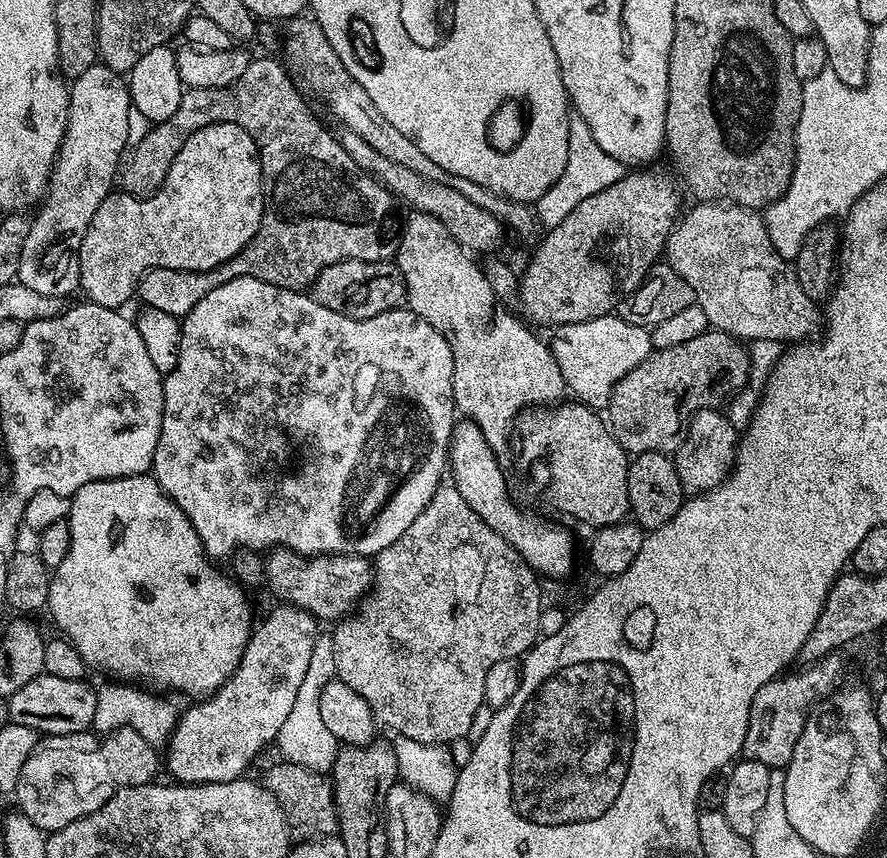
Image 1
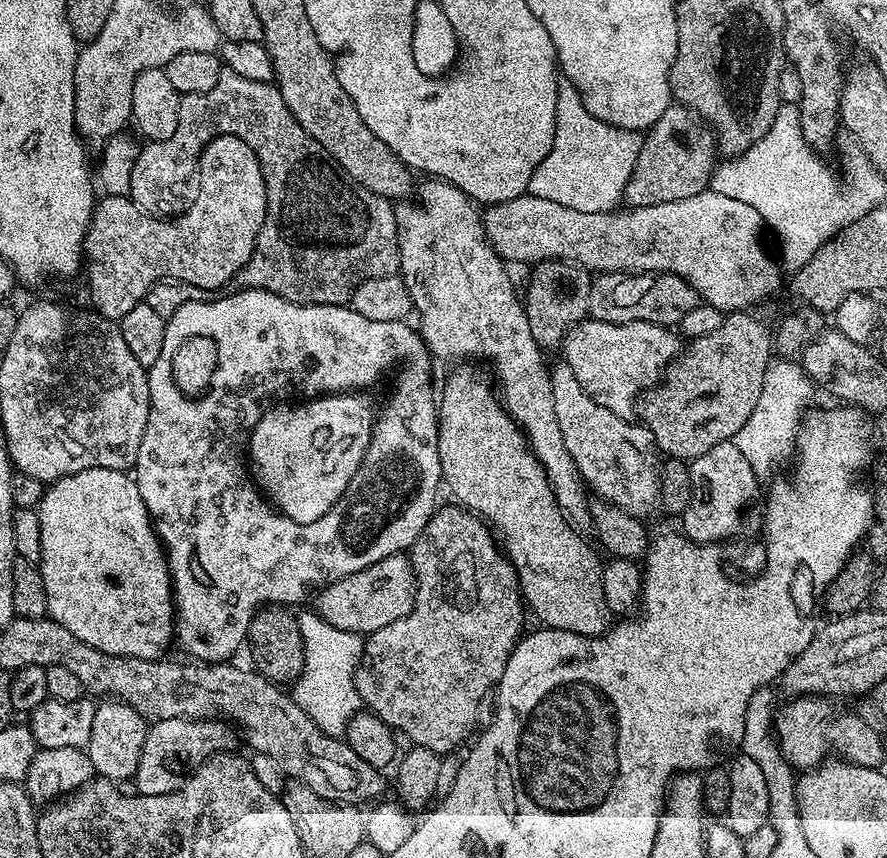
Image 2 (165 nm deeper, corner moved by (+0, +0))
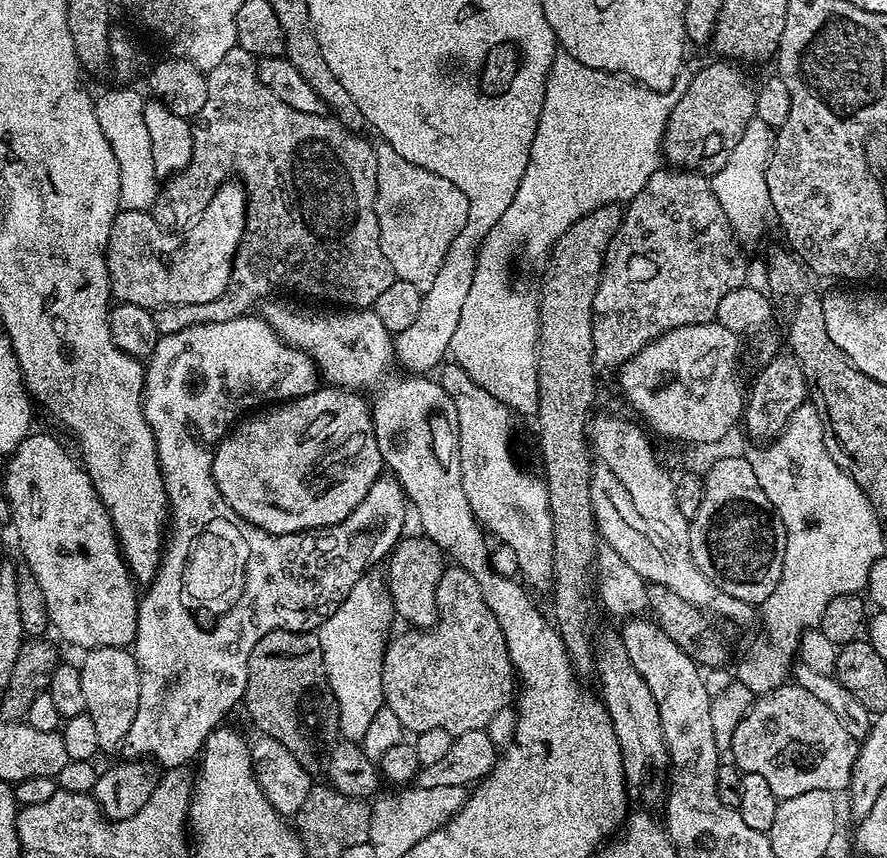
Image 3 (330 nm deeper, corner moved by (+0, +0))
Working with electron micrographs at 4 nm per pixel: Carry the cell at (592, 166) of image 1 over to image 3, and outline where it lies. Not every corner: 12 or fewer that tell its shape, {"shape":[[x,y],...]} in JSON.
{"shape":[[552,59],[514,202],[448,347],[538,406],[540,306],[512,260],[644,191],[683,92]]}

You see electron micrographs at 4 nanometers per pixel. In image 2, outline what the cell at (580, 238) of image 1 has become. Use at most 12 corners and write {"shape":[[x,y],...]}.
{"shape":[[673,103],[641,139],[624,200],[641,208],[712,183],[712,129]]}

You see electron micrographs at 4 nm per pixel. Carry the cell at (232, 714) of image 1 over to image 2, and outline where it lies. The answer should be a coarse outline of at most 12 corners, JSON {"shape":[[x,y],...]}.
{"shape":[[219,718],[149,723],[134,777],[174,791],[237,733]]}

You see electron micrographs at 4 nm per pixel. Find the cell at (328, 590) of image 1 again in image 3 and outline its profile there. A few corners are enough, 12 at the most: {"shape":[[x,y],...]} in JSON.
{"shape":[[423,534],[392,549],[386,579],[392,607],[431,630],[446,557]]}

